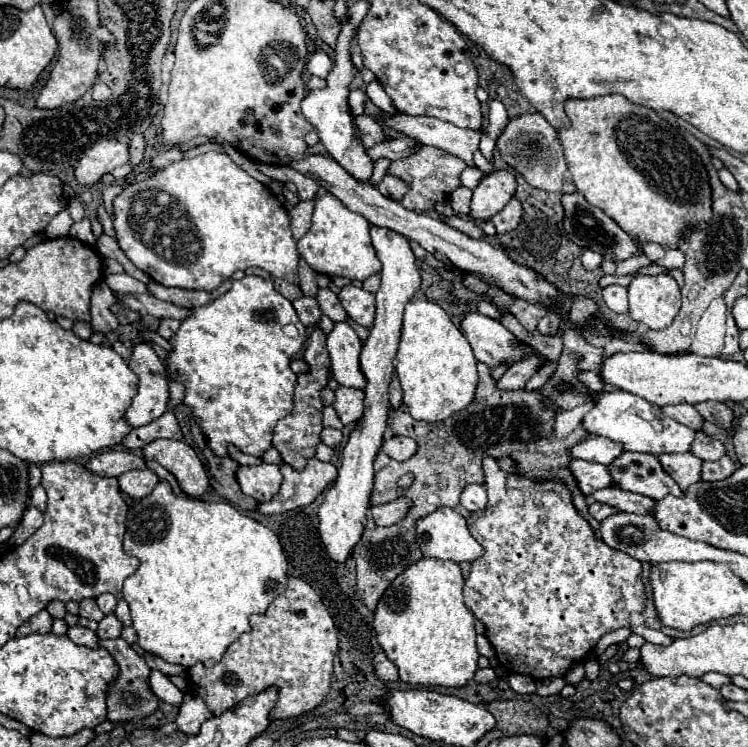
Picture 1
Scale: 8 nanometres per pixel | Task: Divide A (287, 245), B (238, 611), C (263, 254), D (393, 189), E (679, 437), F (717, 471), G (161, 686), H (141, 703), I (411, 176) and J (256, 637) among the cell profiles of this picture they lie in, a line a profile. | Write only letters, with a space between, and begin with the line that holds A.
A C
B
D
E
F
G
H
I
J

